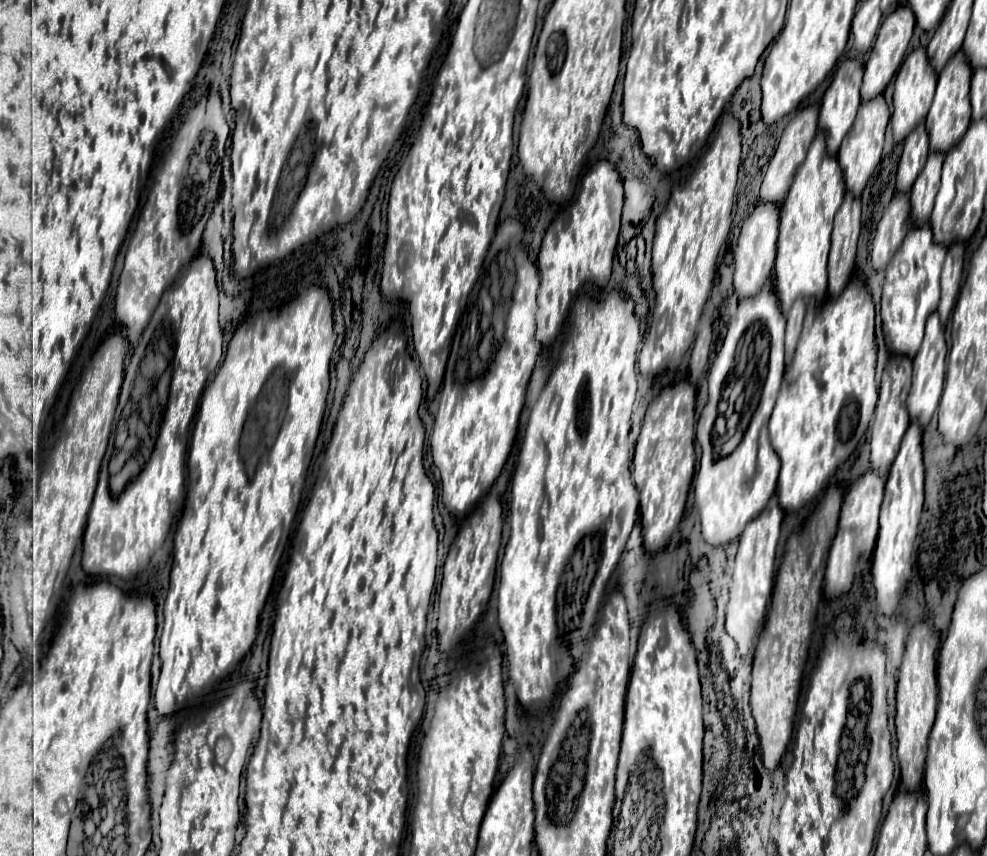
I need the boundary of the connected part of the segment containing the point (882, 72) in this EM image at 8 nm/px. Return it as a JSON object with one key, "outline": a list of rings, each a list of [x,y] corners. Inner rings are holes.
{"outline":[[[899,7],[897,11],[893,11],[881,25],[875,45],[871,49],[871,57],[865,65],[865,75],[863,75],[863,87],[861,87],[861,97],[863,101],[867,99],[875,99],[875,95],[881,95],[885,91],[885,87],[889,85],[889,81],[893,79],[893,75],[897,73],[899,65],[905,59],[907,53],[907,45],[911,41],[913,35],[913,27],[915,27],[915,15],[909,7]]]}

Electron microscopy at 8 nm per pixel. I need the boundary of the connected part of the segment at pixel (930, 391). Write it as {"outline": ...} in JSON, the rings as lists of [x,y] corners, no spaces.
{"outline":[[[933,313],[927,321],[925,339],[921,343],[921,349],[913,359],[913,385],[911,385],[911,391],[909,391],[909,397],[907,397],[907,409],[909,409],[911,421],[917,421],[923,429],[933,419],[933,413],[937,411],[937,405],[939,405],[939,399],[941,399],[941,393],[943,393],[945,357],[947,357],[947,345],[945,345],[943,327],[939,323],[939,315]]]}

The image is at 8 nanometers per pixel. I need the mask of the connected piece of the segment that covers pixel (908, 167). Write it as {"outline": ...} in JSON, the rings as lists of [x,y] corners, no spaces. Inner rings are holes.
{"outline":[[[919,123],[919,127],[903,143],[903,157],[897,169],[897,191],[899,193],[911,191],[919,171],[925,167],[927,155],[929,155],[929,135],[925,129],[925,123]]]}

